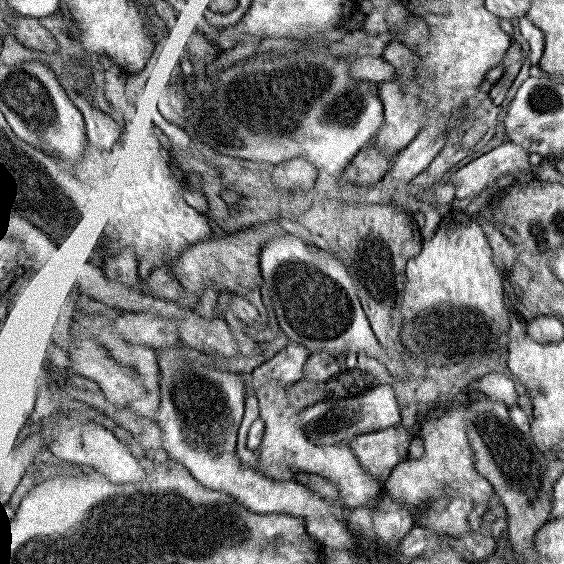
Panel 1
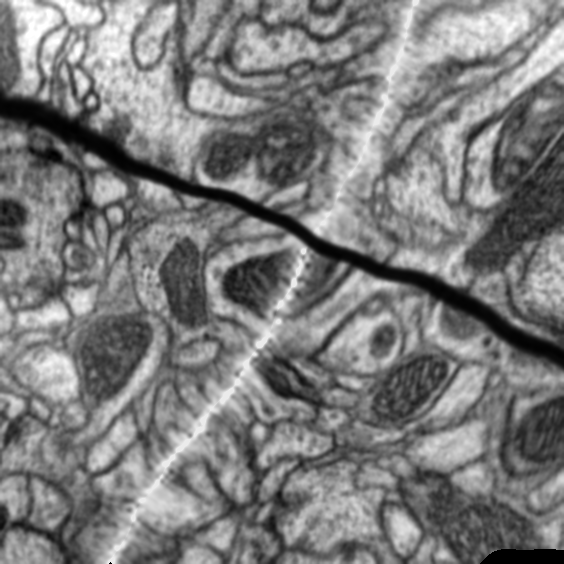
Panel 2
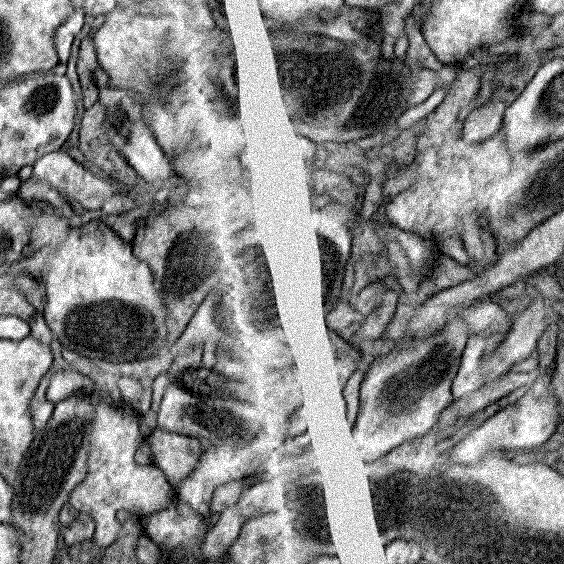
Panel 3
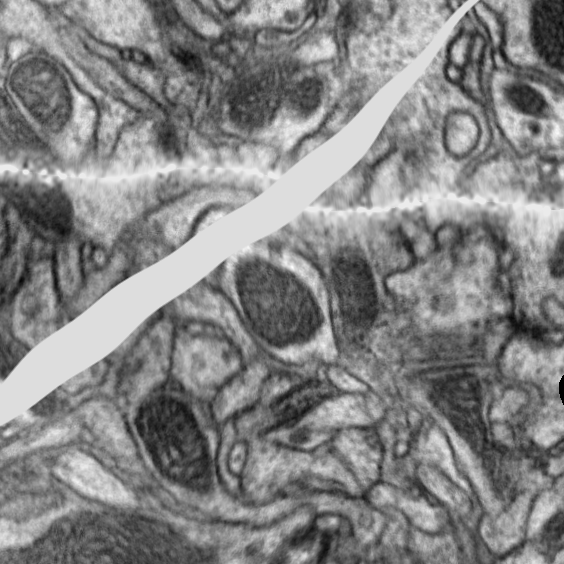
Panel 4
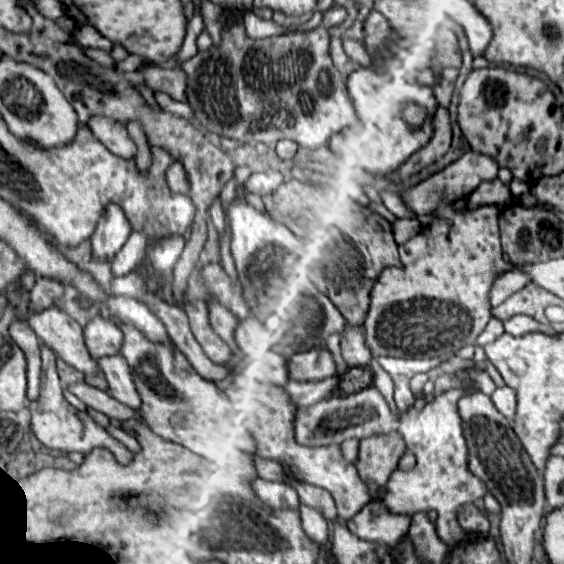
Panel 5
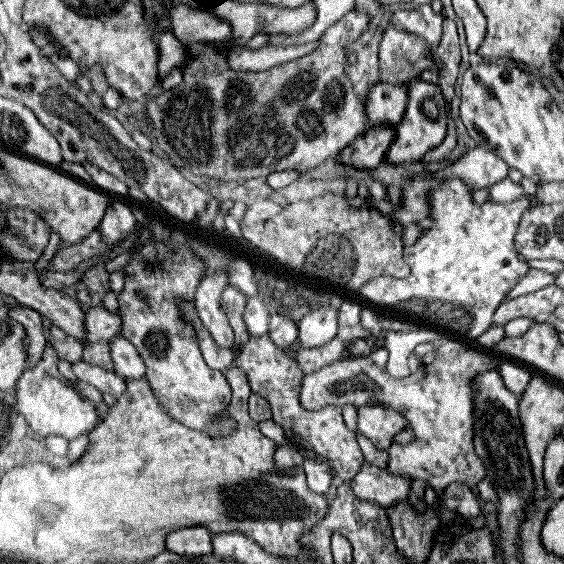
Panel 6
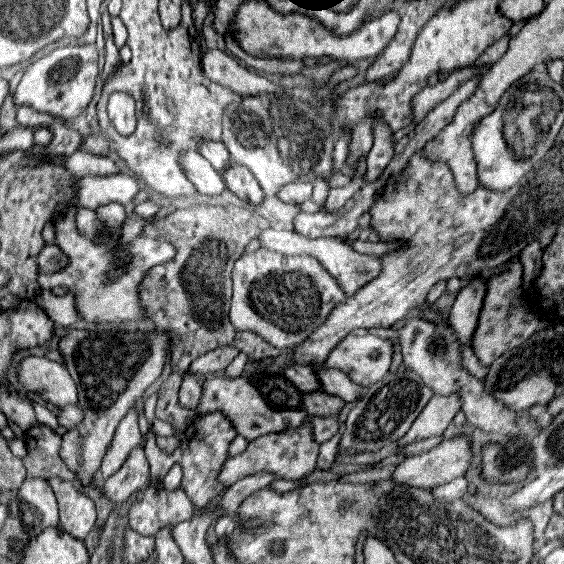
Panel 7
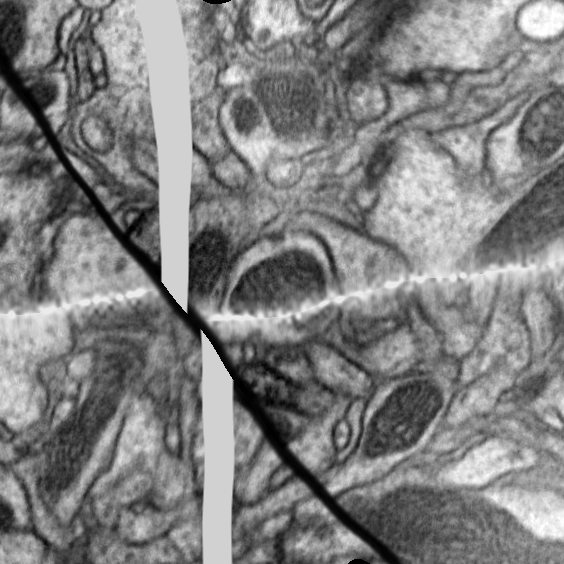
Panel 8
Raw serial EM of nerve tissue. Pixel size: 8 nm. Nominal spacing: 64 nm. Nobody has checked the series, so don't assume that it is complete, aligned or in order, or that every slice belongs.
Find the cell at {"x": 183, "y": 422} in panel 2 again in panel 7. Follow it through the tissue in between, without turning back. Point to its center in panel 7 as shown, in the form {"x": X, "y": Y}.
{"x": 190, "y": 297}

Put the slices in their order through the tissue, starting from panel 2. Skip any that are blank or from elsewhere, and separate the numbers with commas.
2, 7, 4, 8, 1, 3, 5, 6

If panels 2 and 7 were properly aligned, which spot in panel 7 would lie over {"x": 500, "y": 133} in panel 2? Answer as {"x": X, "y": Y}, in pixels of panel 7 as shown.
{"x": 500, "y": 122}

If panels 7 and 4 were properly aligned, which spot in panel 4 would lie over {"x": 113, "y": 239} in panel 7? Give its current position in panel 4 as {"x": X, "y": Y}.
{"x": 443, "y": 267}

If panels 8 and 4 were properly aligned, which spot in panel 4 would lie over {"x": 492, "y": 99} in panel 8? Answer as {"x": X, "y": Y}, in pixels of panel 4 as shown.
{"x": 94, "y": 69}

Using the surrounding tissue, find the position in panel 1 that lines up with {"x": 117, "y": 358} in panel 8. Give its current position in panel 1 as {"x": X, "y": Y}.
{"x": 472, "y": 382}

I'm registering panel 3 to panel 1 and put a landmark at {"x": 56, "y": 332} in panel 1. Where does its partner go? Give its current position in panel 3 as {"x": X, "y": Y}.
{"x": 545, "y": 316}

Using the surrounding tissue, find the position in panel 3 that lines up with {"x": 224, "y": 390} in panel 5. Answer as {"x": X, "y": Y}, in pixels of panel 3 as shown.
{"x": 364, "y": 372}

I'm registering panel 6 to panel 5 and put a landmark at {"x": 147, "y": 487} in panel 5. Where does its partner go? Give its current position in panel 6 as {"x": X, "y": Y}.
{"x": 148, "y": 480}

